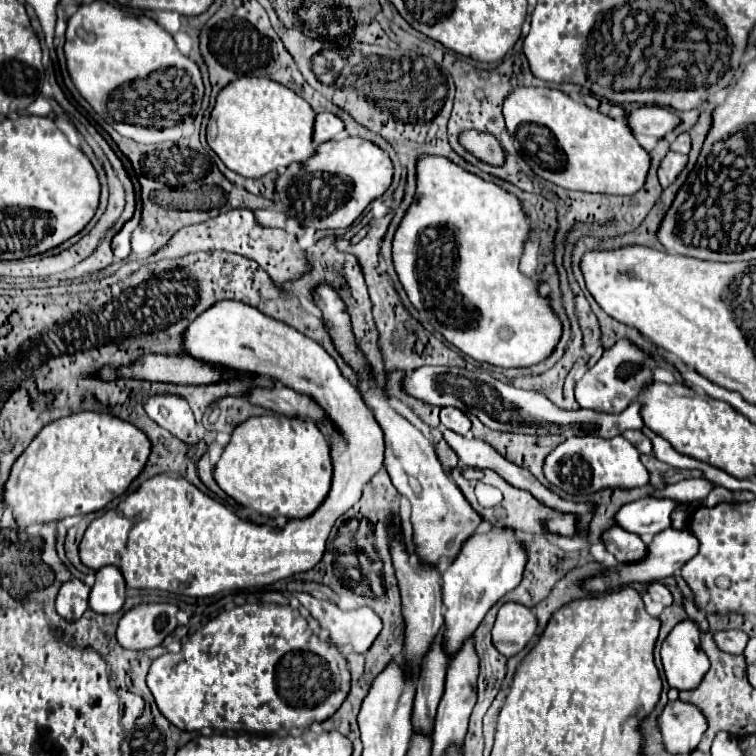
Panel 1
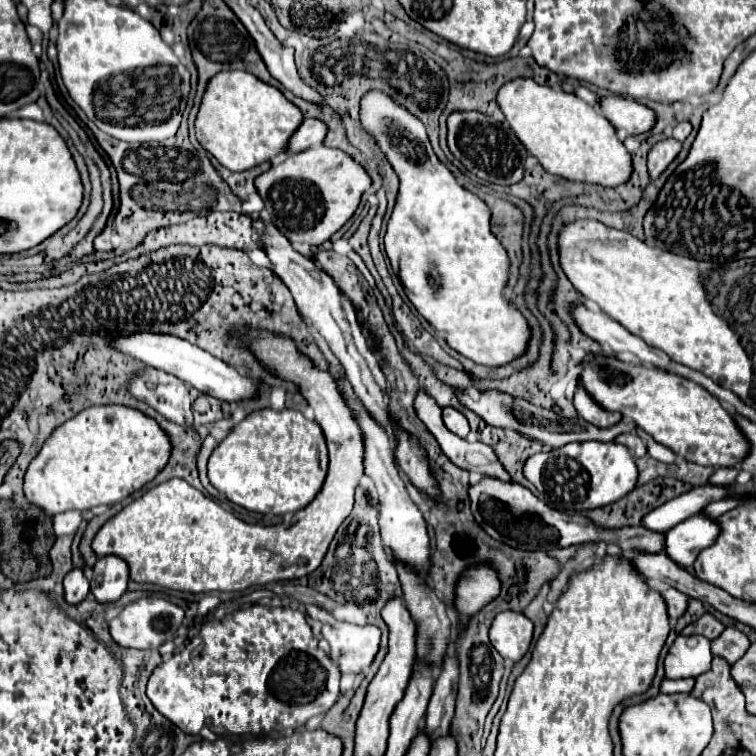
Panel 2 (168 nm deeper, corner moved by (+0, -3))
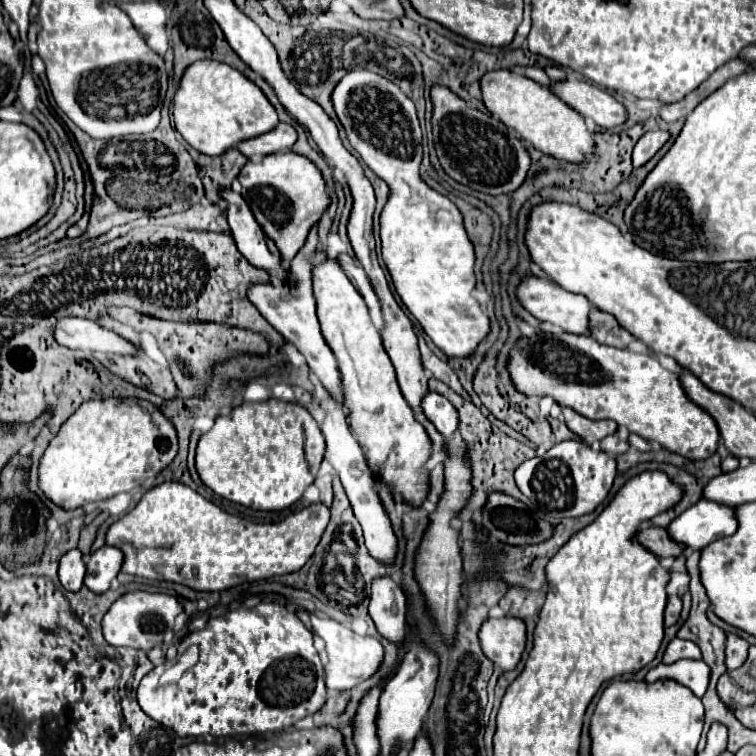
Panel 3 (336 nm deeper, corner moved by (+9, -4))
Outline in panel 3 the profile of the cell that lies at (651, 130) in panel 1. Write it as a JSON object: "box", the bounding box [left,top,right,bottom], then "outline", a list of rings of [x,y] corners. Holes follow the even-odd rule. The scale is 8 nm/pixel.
{"box":[548,79,628,129],"outline":[[[564,79],[558,83],[550,83],[548,89],[574,111],[578,111],[584,119],[602,129],[614,129],[616,125],[622,125],[626,121],[628,113],[624,105],[592,83]]]}

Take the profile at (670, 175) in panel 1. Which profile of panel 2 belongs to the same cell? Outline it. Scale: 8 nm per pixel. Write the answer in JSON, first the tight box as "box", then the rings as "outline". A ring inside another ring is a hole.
{"box":[647,138,681,180],"outline":[[[667,138],[659,144],[655,144],[653,150],[647,156],[647,166],[649,166],[651,180],[659,178],[667,170],[667,166],[677,158],[679,152],[681,152],[681,144],[673,138]]]}

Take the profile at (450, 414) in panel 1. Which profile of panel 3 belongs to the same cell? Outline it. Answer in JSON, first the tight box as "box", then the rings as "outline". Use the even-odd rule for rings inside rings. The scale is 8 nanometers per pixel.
{"box":[422,391,458,437],"outline":[[[434,391],[426,393],[426,397],[422,399],[422,413],[442,437],[450,437],[458,429],[458,411],[446,397]]]}

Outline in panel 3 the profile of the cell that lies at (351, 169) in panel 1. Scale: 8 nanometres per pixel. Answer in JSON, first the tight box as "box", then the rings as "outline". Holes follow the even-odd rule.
{"box":[238,153,330,265],"outline":[[[272,153],[262,157],[258,163],[248,161],[238,175],[242,185],[242,197],[250,205],[258,225],[266,237],[274,239],[282,253],[282,263],[288,265],[306,243],[306,235],[314,223],[320,221],[322,213],[330,205],[326,183],[314,163],[298,153]]]}

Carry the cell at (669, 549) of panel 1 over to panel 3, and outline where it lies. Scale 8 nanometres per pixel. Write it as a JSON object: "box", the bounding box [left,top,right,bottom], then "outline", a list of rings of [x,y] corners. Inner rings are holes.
{"box":[668,499,738,551],"outline":[[[700,499],[670,523],[668,533],[674,541],[680,541],[688,549],[698,551],[710,545],[710,541],[732,535],[736,529],[738,521],[734,517],[734,509]]]}

